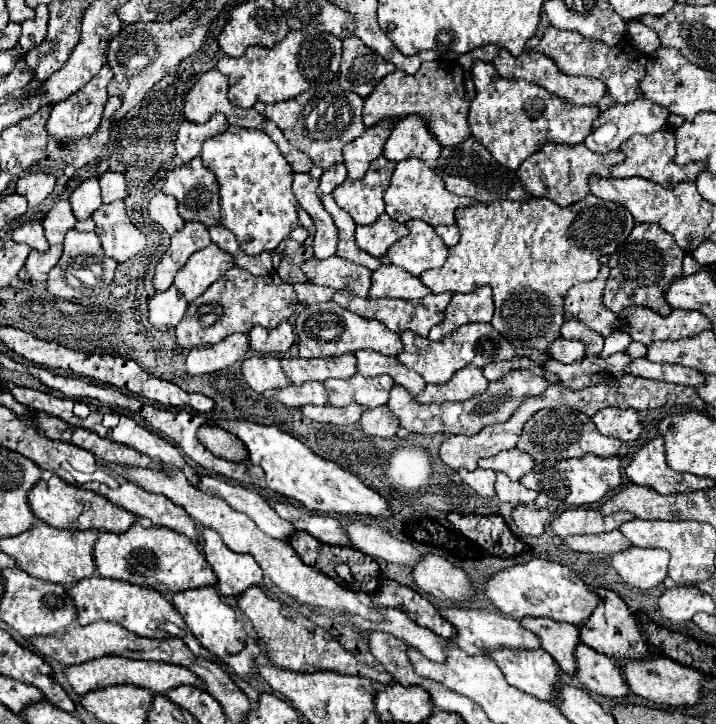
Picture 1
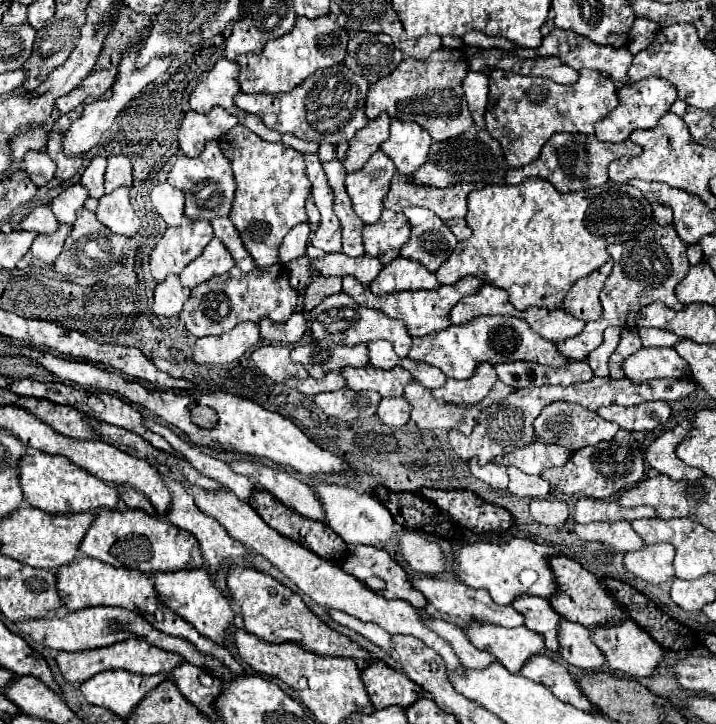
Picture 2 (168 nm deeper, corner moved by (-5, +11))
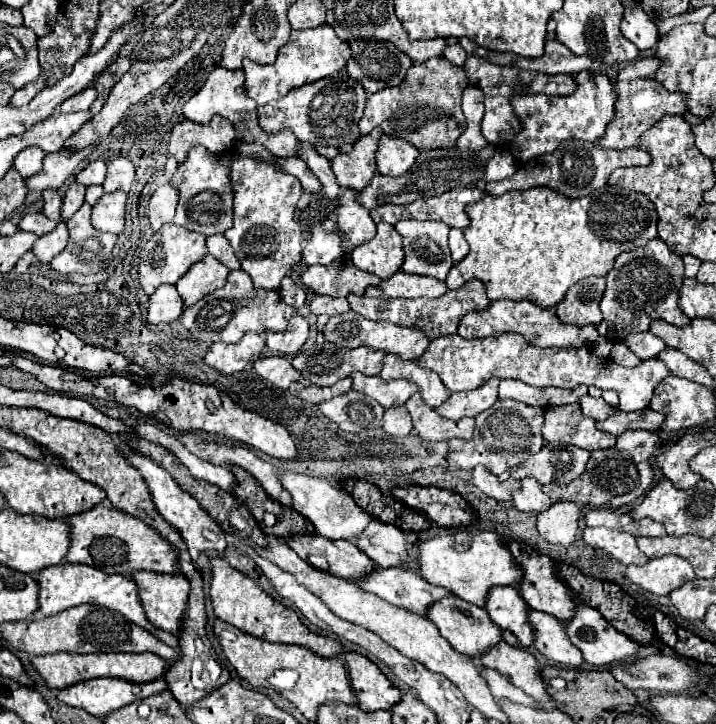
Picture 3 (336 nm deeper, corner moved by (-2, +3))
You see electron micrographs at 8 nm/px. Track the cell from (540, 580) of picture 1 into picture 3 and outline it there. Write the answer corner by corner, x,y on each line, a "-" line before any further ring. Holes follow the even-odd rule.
477,531
473,535
473,545
467,553
455,553
449,545
449,537
433,537
427,541
419,541
417,547
419,547
417,561
421,577
433,585
445,587
447,591
451,591
453,595
457,595
467,603
485,607
485,593
489,593
493,585
515,587
521,577
521,571
515,569
517,565
509,549
505,549
503,539
493,531

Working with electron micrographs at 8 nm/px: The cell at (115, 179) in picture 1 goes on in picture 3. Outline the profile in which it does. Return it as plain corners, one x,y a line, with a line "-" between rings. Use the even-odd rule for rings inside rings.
115,157
107,161
107,177
105,177
105,193
113,193
117,189
121,191
129,191
131,183
135,177
135,169
133,163
125,157

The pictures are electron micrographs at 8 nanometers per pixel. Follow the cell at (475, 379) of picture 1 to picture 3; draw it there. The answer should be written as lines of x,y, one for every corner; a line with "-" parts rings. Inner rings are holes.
493,379
481,385
481,389
453,393
449,401
445,401
445,405
437,409
437,413
451,421
459,421
463,417
477,417
481,411
489,409
497,401
497,387
499,387
499,381

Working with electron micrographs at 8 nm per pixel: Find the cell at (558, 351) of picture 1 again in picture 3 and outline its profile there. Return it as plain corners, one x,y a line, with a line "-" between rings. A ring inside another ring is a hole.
661,239
649,241
645,247
621,253
615,267
607,273
607,289
601,301
603,321
599,323
599,335
621,341
631,333
649,331
651,321
663,319
675,327
691,323
679,309
679,287
683,281
683,261

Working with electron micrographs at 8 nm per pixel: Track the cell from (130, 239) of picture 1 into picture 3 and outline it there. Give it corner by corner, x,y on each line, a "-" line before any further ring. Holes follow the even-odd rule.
99,199
93,207
93,227
97,231
123,233
125,227
125,199

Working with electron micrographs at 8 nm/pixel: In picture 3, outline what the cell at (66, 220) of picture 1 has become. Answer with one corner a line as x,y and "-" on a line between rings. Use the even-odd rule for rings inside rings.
73,181
63,195
63,207
61,207
63,209
63,219
67,221
83,205
83,201
85,201
85,185

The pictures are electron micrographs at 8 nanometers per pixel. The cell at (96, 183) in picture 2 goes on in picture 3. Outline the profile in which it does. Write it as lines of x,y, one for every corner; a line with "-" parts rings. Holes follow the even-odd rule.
97,159
93,163
89,163
79,175
77,175
77,181
81,181
85,187
89,185
101,185
105,181
105,161
103,159

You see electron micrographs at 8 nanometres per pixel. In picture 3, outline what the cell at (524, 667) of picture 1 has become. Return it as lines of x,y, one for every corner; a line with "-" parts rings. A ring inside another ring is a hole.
453,595
435,601
427,609
425,617
437,625
437,629
451,643
453,649
457,649
459,653
465,653
469,657
479,657
481,653
485,653
485,649
489,649
497,641
501,641
501,629
497,629
497,625
493,625
493,621
489,621
485,609
481,609
473,603
465,603

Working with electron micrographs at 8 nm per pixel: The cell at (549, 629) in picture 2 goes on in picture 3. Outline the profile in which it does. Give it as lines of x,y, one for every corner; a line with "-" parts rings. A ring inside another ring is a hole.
497,585
489,589
485,599
485,611
499,629
509,629
511,633
515,633
523,647
529,647
533,643
533,629
527,619
529,607
523,603
515,587

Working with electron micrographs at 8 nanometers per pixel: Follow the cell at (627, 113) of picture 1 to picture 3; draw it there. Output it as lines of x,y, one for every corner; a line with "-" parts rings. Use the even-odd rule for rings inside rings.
645,57
629,63
627,67
619,69
615,79
617,103
615,103
615,117
609,121
605,135
599,139
599,145
607,149
625,149
639,145
639,137
651,129
659,119
665,115
687,115
689,107
685,105
685,93
671,93
661,83
655,81
655,73
661,67
661,59

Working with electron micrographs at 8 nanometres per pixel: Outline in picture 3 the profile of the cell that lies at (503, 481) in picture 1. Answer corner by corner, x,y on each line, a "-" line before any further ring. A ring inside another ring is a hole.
535,477
521,479
521,489
513,495
513,505
525,513
541,513
551,507
551,499
541,491

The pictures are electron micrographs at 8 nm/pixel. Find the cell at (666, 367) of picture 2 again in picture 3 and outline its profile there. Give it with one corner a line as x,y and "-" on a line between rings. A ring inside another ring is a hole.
505,333
501,337
489,339
463,339
459,335
437,337
429,343
429,349
417,359
429,369
433,369
445,387
455,391
469,391
481,387
491,377
497,379
519,379
533,387
561,387
573,389
577,385
595,385
599,389
613,389
619,393
619,409
621,411
639,411
645,409
653,397
653,389
661,383
661,379
669,377
669,369
661,365
657,359
647,359
639,367
621,367
613,363
609,357
597,357
593,349
541,349
529,345
517,333

